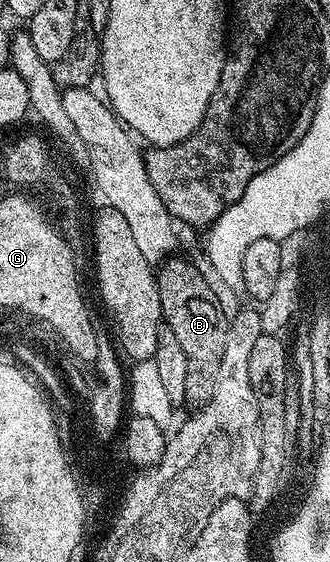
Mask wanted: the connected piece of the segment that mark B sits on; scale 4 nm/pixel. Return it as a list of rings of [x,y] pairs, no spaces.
[[[173,255],[159,262],[156,269],[158,299],[164,312],[163,324],[174,331],[178,343],[182,343],[182,352],[186,355],[186,395],[185,402],[192,407],[206,404],[222,367],[222,353],[226,351],[226,335],[229,318],[224,317],[224,309],[216,298],[208,281],[181,255]]]

